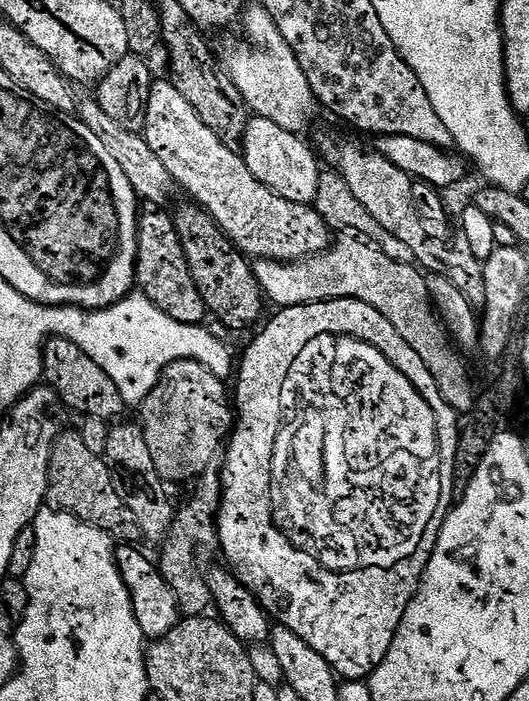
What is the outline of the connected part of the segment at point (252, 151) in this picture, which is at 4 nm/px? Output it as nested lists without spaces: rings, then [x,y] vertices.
[[[253,115],[246,126],[242,145],[242,155],[246,166],[250,166],[250,174],[254,174],[262,186],[274,190],[278,198],[286,198],[286,202],[295,204],[312,204],[315,201],[322,171],[313,145],[311,148],[304,139],[303,135],[282,130],[282,126],[277,126],[275,122]]]

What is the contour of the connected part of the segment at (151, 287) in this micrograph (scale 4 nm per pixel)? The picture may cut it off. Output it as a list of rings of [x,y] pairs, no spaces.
[[[156,202],[145,203],[140,209],[135,287],[150,303],[158,306],[162,314],[174,318],[174,322],[203,325],[204,316],[209,315],[207,304],[191,277],[173,213]]]

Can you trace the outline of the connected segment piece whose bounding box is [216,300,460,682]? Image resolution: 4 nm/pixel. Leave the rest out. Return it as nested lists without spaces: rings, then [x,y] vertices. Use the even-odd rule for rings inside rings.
[[[327,300],[317,304],[303,304],[297,308],[285,308],[275,314],[277,316],[253,338],[252,345],[244,352],[244,357],[241,360],[239,357],[238,360],[238,371],[234,376],[234,381],[236,380],[234,427],[230,433],[230,439],[227,441],[226,451],[222,456],[222,471],[220,473],[220,515],[216,517],[216,524],[222,524],[222,534],[218,540],[280,540],[280,548],[284,548],[284,554],[286,554],[284,564],[288,564],[288,556],[294,556],[294,564],[292,564],[294,570],[286,572],[282,578],[280,600],[276,602],[276,594],[272,598],[262,598],[259,600],[260,607],[268,613],[269,617],[275,618],[281,625],[287,626],[304,642],[309,643],[318,654],[322,654],[326,662],[332,666],[337,677],[348,682],[360,682],[371,676],[372,671],[382,662],[382,658],[386,658],[386,654],[396,637],[398,626],[404,617],[406,606],[411,602],[414,590],[419,589],[420,579],[416,576],[416,572],[412,572],[412,568],[404,568],[402,565],[408,564],[408,560],[412,560],[412,556],[416,556],[416,552],[433,552],[437,536],[452,504],[447,500],[422,502],[418,506],[418,510],[414,508],[416,514],[414,514],[414,520],[410,520],[412,526],[410,528],[406,526],[406,530],[404,530],[406,542],[402,542],[404,536],[394,534],[394,538],[398,538],[398,540],[394,540],[392,546],[386,548],[386,552],[382,552],[378,558],[372,558],[372,552],[370,552],[370,558],[362,558],[364,568],[344,568],[344,558],[340,558],[340,572],[338,570],[332,572],[332,568],[326,570],[326,564],[324,564],[322,572],[311,572],[311,566],[306,562],[308,556],[303,555],[300,551],[295,551],[286,542],[286,538],[281,538],[277,531],[270,526],[269,499],[274,495],[272,455],[276,452],[276,435],[280,432],[280,423],[283,422],[284,415],[286,415],[286,408],[280,405],[280,376],[284,376],[284,368],[288,368],[288,360],[292,360],[292,356],[296,356],[296,352],[306,352],[309,347],[308,343],[318,339],[319,336],[332,336],[331,338],[352,336],[354,339],[360,339],[362,342],[374,346],[377,352],[384,354],[389,362],[413,383],[418,394],[426,400],[430,410],[436,415],[437,442],[439,444],[438,467],[442,486],[446,489],[451,489],[454,484],[452,479],[454,454],[458,450],[458,438],[460,437],[458,413],[448,405],[446,398],[442,398],[442,394],[438,390],[438,382],[434,382],[434,374],[430,374],[430,370],[426,370],[426,362],[422,362],[418,358],[418,354],[412,352],[410,342],[406,342],[406,338],[402,338],[402,334],[398,334],[398,330],[394,330],[392,323],[382,314],[378,314],[378,310],[374,310],[374,306],[357,300]],[[221,516],[232,516],[232,524],[264,524],[264,532],[224,532],[224,520]],[[370,564],[374,564],[376,568],[370,570],[368,568]],[[396,568],[400,568],[400,584],[396,584],[396,588],[388,588],[388,584],[372,584],[372,580],[359,580],[358,578],[358,574],[363,572],[396,572]]]

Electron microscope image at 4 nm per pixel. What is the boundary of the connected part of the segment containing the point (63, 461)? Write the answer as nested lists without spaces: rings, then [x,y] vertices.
[[[61,431],[50,454],[47,507],[55,508],[58,512],[69,512],[86,524],[95,524],[117,541],[139,541],[141,534],[138,522],[134,514],[130,514],[130,506],[122,502],[120,489],[112,481],[112,472],[108,469],[104,457],[88,449],[86,442],[82,442],[79,431],[68,431]]]

